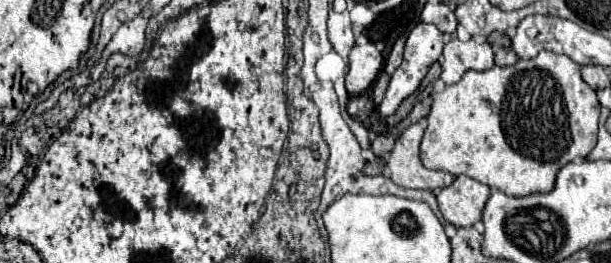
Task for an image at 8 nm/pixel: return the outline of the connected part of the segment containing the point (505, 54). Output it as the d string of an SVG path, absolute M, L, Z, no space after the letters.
M501 47L501 49L495 51L495 63L497 63L497 65L507 67L507 65L513 65L515 61L517 61L517 55L515 55L513 49L505 49L505 47Z

